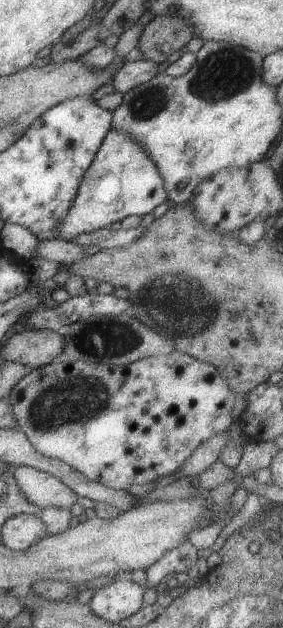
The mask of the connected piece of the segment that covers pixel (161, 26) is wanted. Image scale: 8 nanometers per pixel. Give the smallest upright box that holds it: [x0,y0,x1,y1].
[134,16,192,65]

